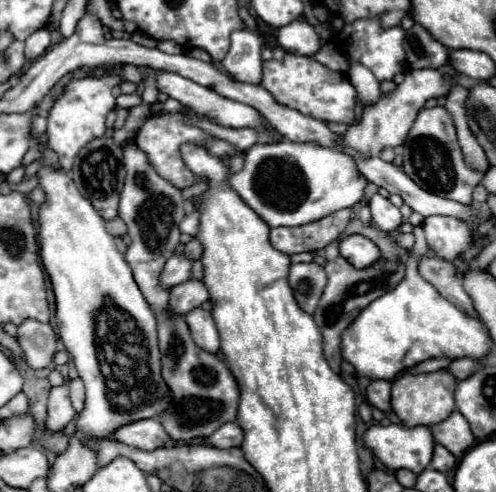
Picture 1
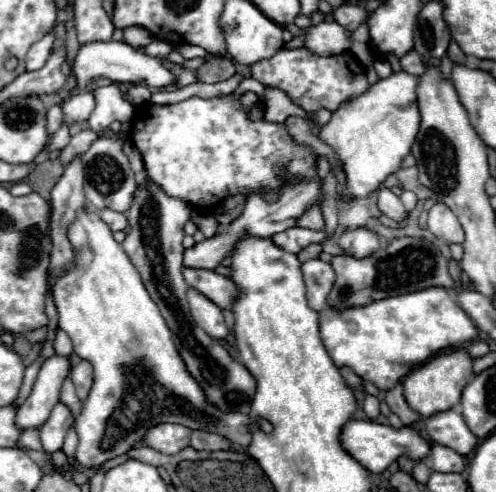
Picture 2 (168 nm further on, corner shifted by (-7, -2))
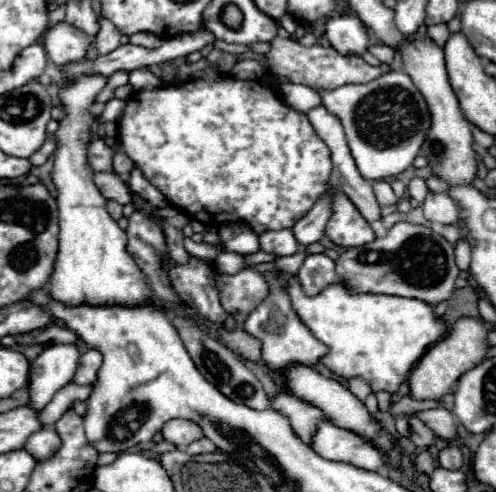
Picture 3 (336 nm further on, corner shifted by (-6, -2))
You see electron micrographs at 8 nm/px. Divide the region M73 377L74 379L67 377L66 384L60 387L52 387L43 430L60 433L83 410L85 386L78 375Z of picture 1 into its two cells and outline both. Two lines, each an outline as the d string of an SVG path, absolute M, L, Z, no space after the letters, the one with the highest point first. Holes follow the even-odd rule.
M73 375L74 379L67 377L66 385L69 389L69 398L76 412L83 410L85 402L85 386L83 380L78 375Z
M68 385L52 387L47 402L47 414L43 430L51 433L62 432L78 412L75 411L69 398Z

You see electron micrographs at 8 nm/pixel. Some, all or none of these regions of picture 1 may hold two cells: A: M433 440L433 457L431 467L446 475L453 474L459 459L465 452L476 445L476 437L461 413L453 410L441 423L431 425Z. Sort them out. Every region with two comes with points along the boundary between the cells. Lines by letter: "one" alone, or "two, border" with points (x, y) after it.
A: two, border (436, 442), (442, 444), (458, 459)

